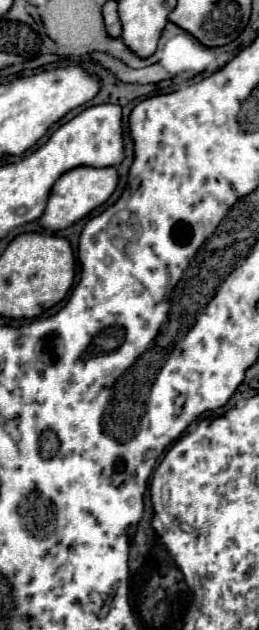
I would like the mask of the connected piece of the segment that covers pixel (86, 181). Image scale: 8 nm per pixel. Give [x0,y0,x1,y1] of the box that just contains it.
[38,166,118,232]

